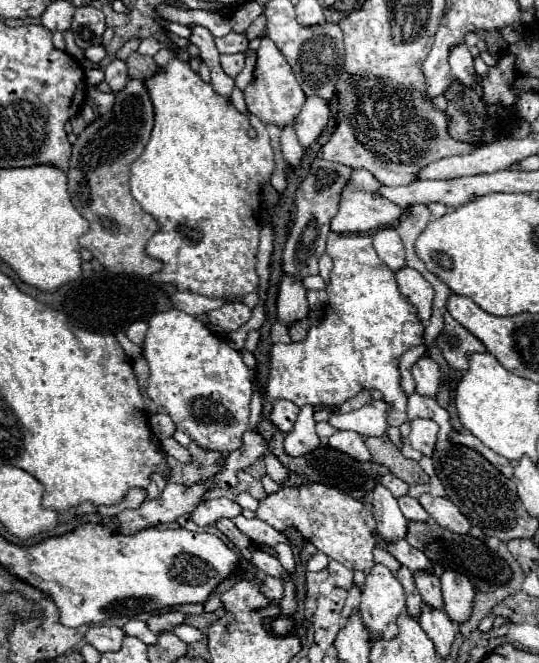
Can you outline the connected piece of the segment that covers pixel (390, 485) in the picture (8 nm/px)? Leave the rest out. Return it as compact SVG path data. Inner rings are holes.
M387 473L387 489L393 493L393 497L401 497L401 495L407 495L409 493L409 483L405 483L405 481L401 481L401 479L397 479L395 475L391 475L391 473Z

